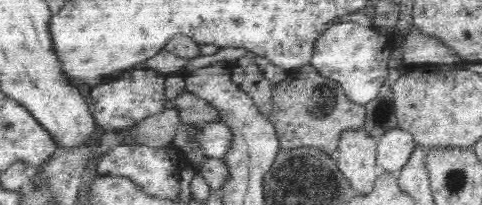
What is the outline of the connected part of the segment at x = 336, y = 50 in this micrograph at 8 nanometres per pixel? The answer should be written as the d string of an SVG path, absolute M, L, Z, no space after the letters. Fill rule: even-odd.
M354 22L332 24L314 42L309 69L338 82L350 101L365 106L376 99L382 83L389 75L389 62L386 61L384 51L390 49L390 41L385 39L386 33L374 27L365 27Z

